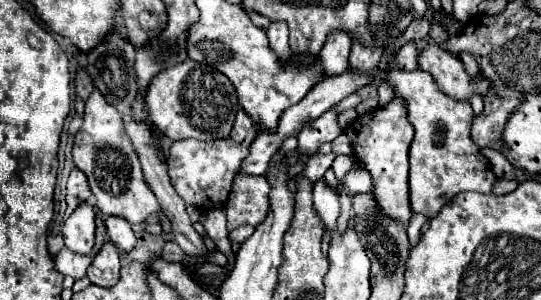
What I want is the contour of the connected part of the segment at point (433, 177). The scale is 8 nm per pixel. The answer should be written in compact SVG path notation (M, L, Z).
M393 68L387 82L395 88L395 94L407 102L409 122L415 128L415 138L409 148L409 204L413 212L433 218L463 190L489 194L495 174L489 160L469 136L473 120L469 100L453 100L427 72L403 72Z

